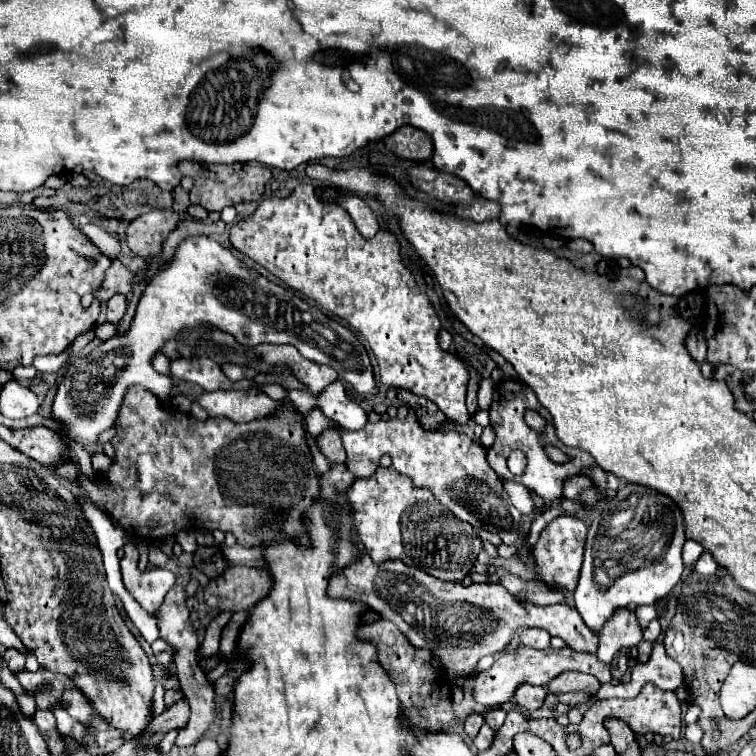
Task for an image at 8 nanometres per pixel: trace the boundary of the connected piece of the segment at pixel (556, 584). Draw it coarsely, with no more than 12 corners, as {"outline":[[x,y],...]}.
{"outline":[[553,519],[533,547],[537,579],[573,593],[587,525]]}

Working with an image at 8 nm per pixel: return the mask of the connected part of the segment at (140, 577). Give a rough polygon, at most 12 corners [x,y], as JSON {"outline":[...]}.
{"outline":[[125,545],[121,573],[127,591],[157,615],[175,583],[169,569],[139,569],[139,553]]}

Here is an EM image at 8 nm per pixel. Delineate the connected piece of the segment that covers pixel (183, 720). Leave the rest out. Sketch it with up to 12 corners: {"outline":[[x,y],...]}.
{"outline":[[189,701],[167,707],[155,721],[153,731],[167,733],[187,725]]}

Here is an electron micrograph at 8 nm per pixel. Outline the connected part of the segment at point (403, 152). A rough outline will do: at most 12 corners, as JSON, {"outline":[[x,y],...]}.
{"outline":[[403,125],[385,139],[399,157],[427,161],[433,155],[431,137]]}

